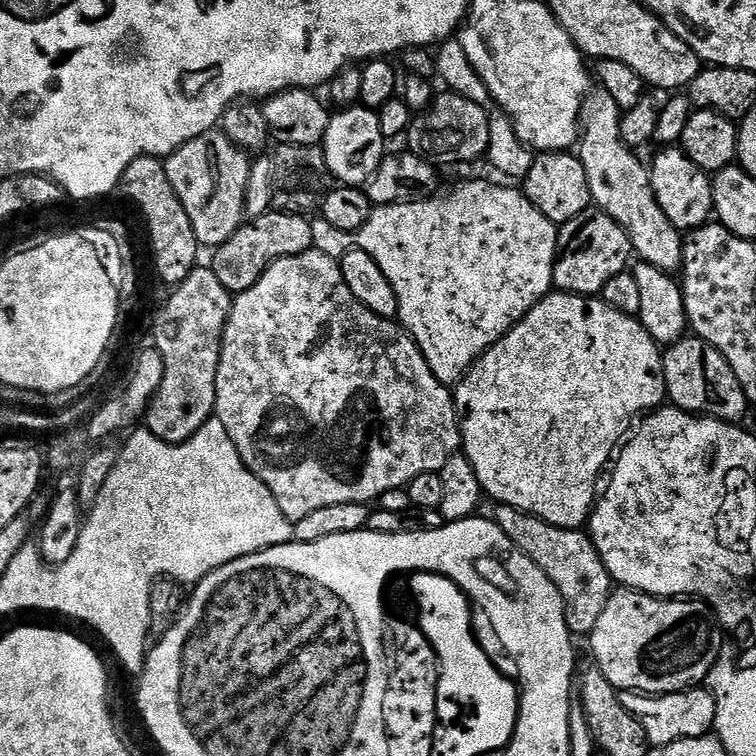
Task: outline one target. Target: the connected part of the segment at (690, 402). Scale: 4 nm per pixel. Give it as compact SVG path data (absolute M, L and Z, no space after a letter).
M695 334L685 335L677 344L667 345L662 352L664 358L664 381L671 407L680 408L694 416L709 416L727 424L739 425L747 414L750 401L742 394L730 362Z

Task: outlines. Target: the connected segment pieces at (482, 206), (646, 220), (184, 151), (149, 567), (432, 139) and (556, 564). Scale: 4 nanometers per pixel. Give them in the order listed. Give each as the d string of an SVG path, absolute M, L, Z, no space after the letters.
M464 180L449 192L441 191L428 200L381 204L373 207L366 226L359 228L354 236L351 232L334 230L334 226L322 218L312 220L315 251L328 252L328 240L343 246L351 245L354 240L355 247L366 250L366 254L378 262L378 270L382 270L390 286L394 286L400 327L416 343L434 378L449 386L459 384L473 364L554 288L552 279L558 255L558 226L550 222L550 218L546 218L546 214L542 214L542 210L538 210L538 206L534 206L519 187L504 184Z
M597 87L584 102L580 111L580 134L578 155L582 166L586 166L586 182L590 182L592 203L605 212L626 234L632 243L632 251L643 263L658 266L658 270L669 274L681 271L684 263L684 236L662 214L658 198L652 189L652 178L647 163L639 160L637 153L622 142L620 129L620 107L606 90Z
M213 130L186 142L164 160L166 178L182 202L182 210L194 226L194 238L201 249L215 250L223 246L245 223L246 182L250 182L252 160L222 130Z
M215 418L207 420L202 426L202 430L198 430L198 434L194 434L181 444L162 442L144 426L137 427L128 437L130 438L124 444L124 453L122 451L119 453L114 466L114 474L110 474L110 478L106 478L106 486L102 486L102 494L98 494L98 502L87 513L84 529L80 531L78 546L74 550L74 554L70 554L70 558L66 558L66 562L55 566L41 566L36 563L37 565L32 564L29 568L22 569L20 586L27 594L26 602L30 607L37 608L40 612L57 612L60 616L69 616L72 620L81 620L82 623L89 624L112 647L113 654L124 663L125 670L139 674L144 671L146 653L150 648L149 641L146 642L144 639L150 636L152 626L150 594L152 593L152 585L157 580L167 578L177 580L179 584L185 586L195 586L214 570L218 570L238 558L273 548L279 544L293 543L294 524L293 521L286 518L286 514L282 514L278 502L274 502L274 494L270 494L268 487L244 465L230 434L226 434L226 426L222 426L220 420Z
M444 90L433 99L432 107L424 109L423 112L413 115L412 125L406 133L407 151L414 153L418 158L426 162L443 166L443 164L472 164L475 160L483 161L488 154L490 146L490 122L492 116L485 105L478 102L470 102L470 98L462 98L451 90Z
M496 504L494 510L494 519L502 534L506 534L506 538L510 538L510 542L514 542L514 546L522 550L522 554L526 554L526 558L546 574L546 578L550 578L550 582L554 582L558 594L564 599L569 632L574 635L591 634L614 591L612 576L593 546L592 537L578 528L559 528L528 512L520 512L514 506Z

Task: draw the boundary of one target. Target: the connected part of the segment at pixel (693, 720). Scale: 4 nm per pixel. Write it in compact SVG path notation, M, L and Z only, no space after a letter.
M704 686L663 694L621 691L620 701L634 718L638 718L638 722L642 722L642 730L646 730L646 738L652 748L670 746L686 738L702 738L715 729L715 698Z

